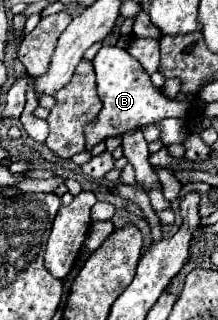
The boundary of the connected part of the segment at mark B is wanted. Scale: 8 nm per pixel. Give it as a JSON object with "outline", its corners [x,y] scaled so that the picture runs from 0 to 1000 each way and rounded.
{"outline":[[[468,144],[422,188],[450,263],[450,300],[468,313],[468,344],[440,363],[431,388],[385,394],[394,469],[413,475],[450,444],[477,444],[514,425],[560,425],[587,406],[633,406],[651,394],[734,381],[752,369],[853,369],[881,338],[862,319],[771,313],[743,281],[706,275],[688,256],[688,231],[624,194],[569,150],[541,144]]]}

